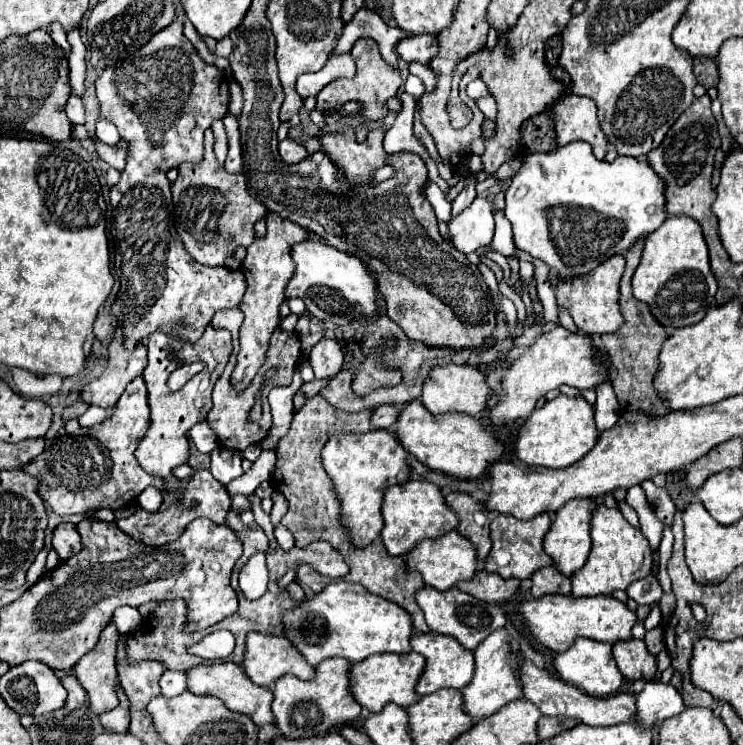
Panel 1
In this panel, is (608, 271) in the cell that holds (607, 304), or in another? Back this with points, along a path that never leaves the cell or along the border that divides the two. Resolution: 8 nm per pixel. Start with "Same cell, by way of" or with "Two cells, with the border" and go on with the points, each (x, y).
Same cell, by way of (612, 288)

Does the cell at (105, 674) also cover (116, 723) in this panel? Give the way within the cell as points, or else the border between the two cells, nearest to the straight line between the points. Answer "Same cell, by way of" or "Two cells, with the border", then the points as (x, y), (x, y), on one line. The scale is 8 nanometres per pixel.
Two cells, with the border (99, 717), (101, 714), (110, 712), (118, 706), (118, 698), (116, 692), (114, 691), (114, 685), (119, 684)

